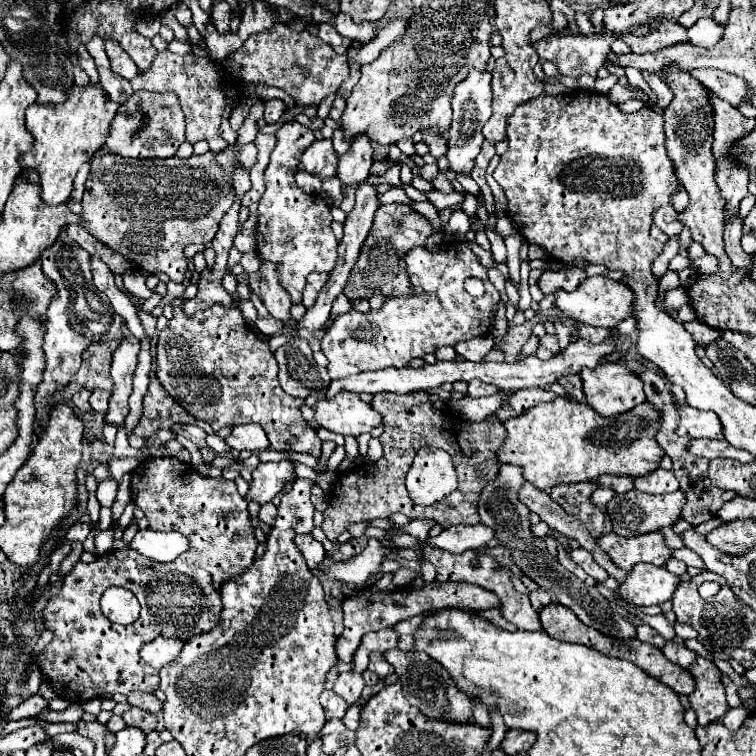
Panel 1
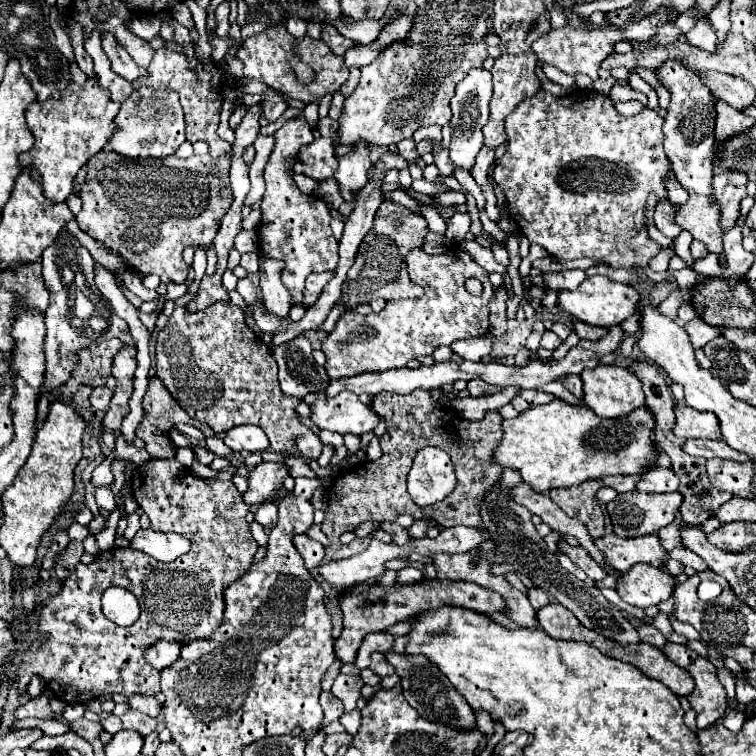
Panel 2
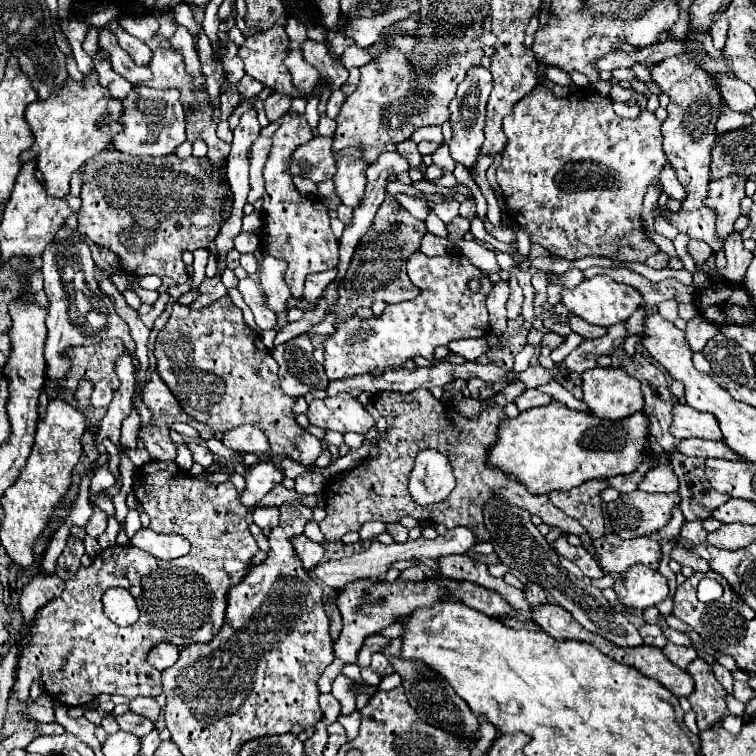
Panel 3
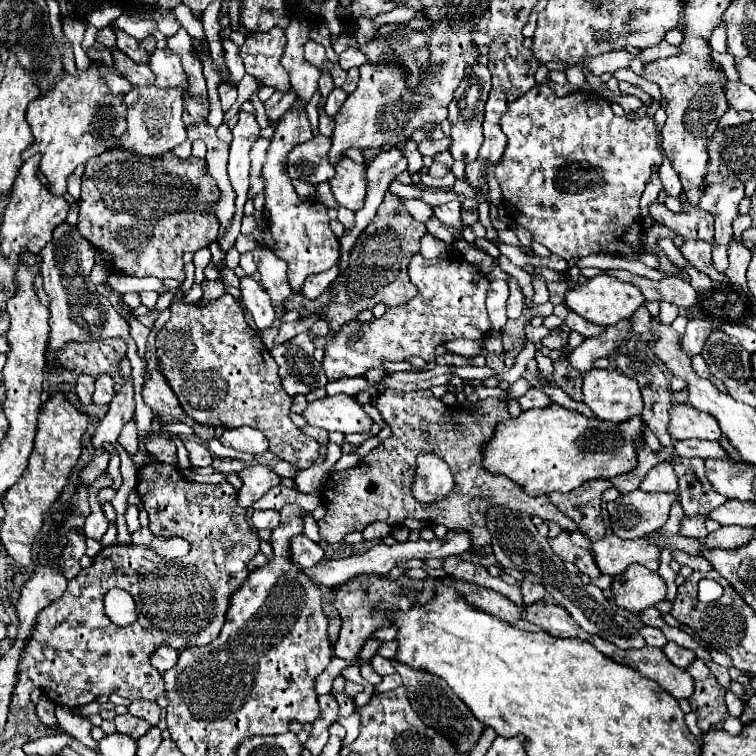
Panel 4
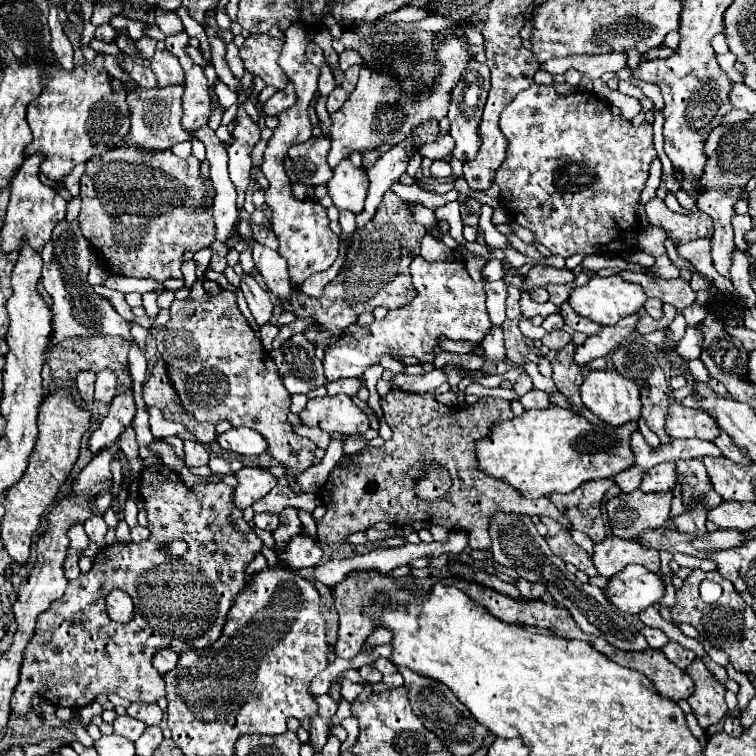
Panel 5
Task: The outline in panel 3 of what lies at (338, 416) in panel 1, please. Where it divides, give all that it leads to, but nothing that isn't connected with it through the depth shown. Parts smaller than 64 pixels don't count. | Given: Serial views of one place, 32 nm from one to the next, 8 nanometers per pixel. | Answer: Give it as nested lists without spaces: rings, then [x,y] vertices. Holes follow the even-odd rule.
[[[340,392],[334,398],[326,396],[324,400],[312,400],[306,416],[314,426],[322,430],[336,430],[340,434],[366,434],[376,426],[376,420],[366,406],[360,404],[350,392]]]

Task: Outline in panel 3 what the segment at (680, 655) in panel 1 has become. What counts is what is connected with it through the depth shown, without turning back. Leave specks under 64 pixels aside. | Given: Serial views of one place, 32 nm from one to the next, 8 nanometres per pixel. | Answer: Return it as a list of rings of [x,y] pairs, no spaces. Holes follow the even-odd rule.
[[[668,642],[662,652],[668,656],[668,660],[672,660],[678,668],[686,668],[698,654],[694,648],[686,648],[686,646],[676,646],[672,642]]]

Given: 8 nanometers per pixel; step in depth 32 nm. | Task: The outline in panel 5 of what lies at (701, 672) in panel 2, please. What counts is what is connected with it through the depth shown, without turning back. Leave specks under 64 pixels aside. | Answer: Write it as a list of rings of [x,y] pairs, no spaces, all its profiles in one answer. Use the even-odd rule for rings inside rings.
[[[696,658],[686,668],[686,672],[694,680],[694,694],[688,698],[688,704],[692,706],[700,728],[708,730],[710,726],[718,724],[728,712],[724,702],[726,688],[714,678],[714,674],[704,666],[700,658]]]

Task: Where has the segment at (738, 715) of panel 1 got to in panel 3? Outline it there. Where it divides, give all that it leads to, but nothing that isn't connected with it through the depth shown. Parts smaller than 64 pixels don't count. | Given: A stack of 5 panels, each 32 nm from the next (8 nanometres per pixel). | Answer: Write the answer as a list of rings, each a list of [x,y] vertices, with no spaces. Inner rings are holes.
[[[728,714],[728,716],[722,720],[722,726],[724,726],[728,732],[732,732],[732,734],[738,734],[740,728],[742,728],[742,724],[744,724],[742,716],[734,716],[734,714]]]

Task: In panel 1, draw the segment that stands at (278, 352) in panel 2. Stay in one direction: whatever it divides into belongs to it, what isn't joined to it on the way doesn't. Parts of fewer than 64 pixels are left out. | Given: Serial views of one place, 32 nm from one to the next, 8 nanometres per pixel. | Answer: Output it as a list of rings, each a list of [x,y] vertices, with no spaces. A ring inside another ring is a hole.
[[[292,338],[274,356],[280,368],[278,380],[286,394],[302,400],[314,392],[318,392],[320,396],[326,394],[330,384],[328,370],[314,362],[312,350],[306,340]]]

